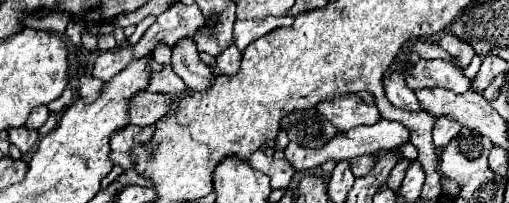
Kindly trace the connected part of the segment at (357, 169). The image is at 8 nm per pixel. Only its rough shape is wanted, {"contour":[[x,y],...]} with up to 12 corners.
{"contour":[[371,155],[349,159],[351,173],[363,177],[375,165]]}

